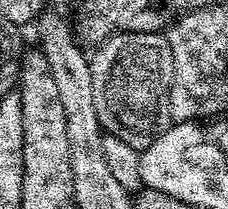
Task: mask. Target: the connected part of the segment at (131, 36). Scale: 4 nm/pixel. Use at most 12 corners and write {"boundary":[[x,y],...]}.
{"boundary":[[162,32],[89,57],[103,133],[143,150],[172,124]]}

